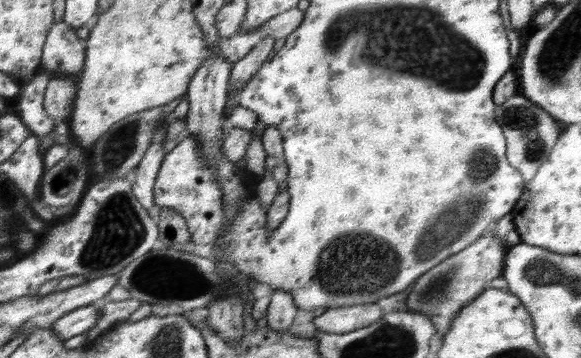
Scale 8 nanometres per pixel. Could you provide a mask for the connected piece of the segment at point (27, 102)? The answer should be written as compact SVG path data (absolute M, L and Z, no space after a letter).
M42 67L36 76L28 84L20 87L17 94L17 114L21 117L21 121L38 137L45 136L64 120L52 118L45 114L44 110L44 93L48 84L49 76Z

